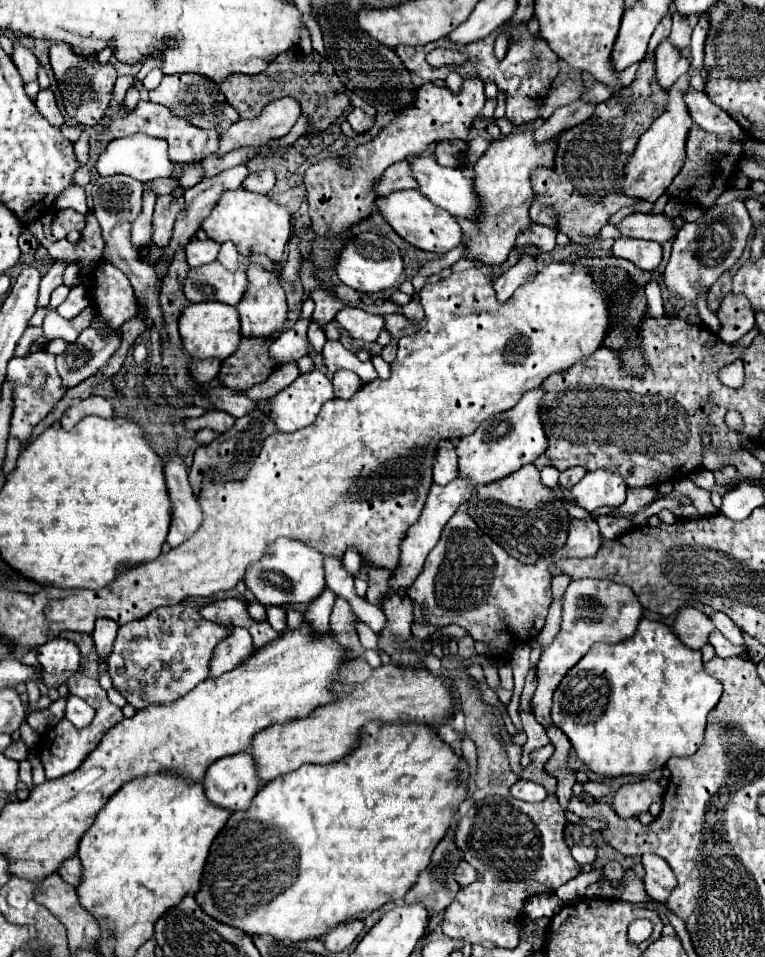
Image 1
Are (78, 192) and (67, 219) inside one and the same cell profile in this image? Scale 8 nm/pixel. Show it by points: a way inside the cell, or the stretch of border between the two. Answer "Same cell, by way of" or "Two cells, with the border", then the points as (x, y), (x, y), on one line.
Two cells, with the border (55, 210), (73, 208), (77, 211), (80, 211), (81, 213), (86, 214)

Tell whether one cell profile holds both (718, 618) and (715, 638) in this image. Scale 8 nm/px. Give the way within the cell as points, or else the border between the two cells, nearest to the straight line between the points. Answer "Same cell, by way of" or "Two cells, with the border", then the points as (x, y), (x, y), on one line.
Two cells, with the border (716, 628), (719, 631), (721, 631), (721, 633), (729, 641), (731, 641), (733, 645), (747, 647)

